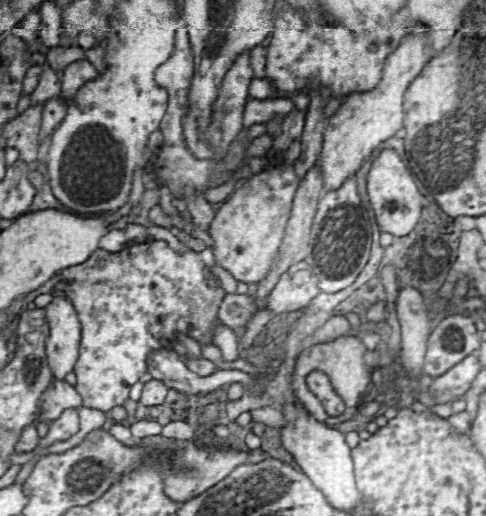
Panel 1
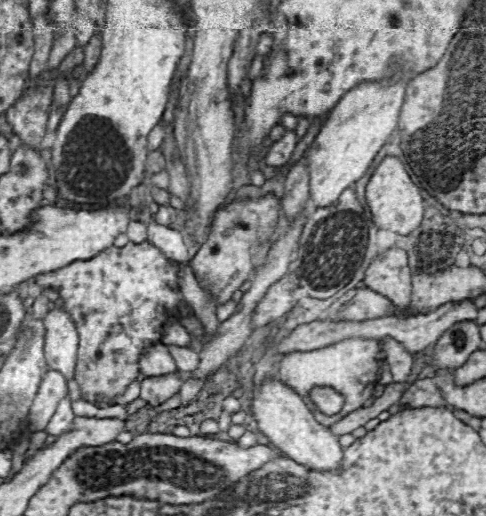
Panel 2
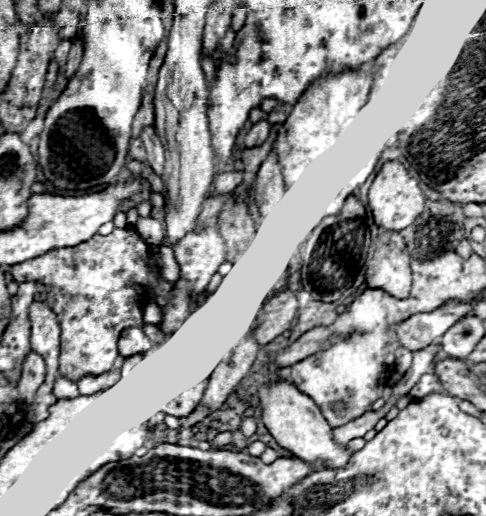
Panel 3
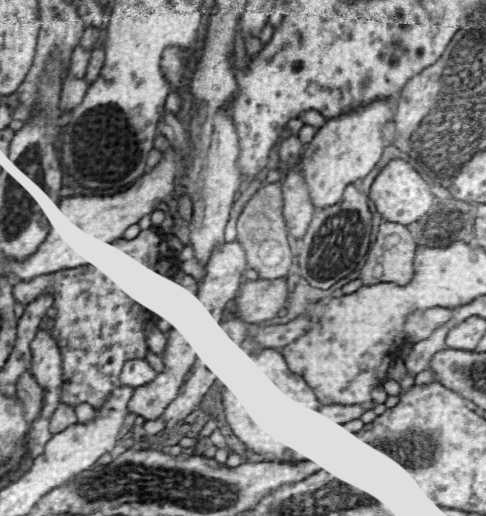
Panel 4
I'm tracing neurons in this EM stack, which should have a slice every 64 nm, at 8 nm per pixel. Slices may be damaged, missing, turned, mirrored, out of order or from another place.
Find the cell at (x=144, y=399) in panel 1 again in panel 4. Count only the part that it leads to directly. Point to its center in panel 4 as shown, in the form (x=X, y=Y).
(x=225, y=268)

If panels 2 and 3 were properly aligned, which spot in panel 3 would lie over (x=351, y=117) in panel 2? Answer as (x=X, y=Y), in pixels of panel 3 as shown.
(x=325, y=93)

